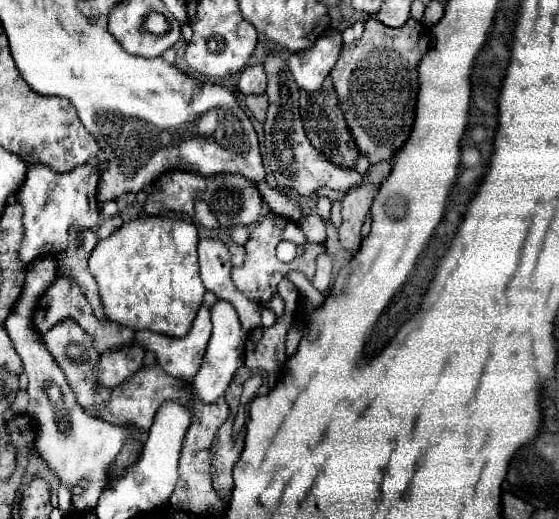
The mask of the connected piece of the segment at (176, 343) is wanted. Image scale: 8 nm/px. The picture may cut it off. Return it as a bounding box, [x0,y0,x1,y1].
[135,307,211,377]

